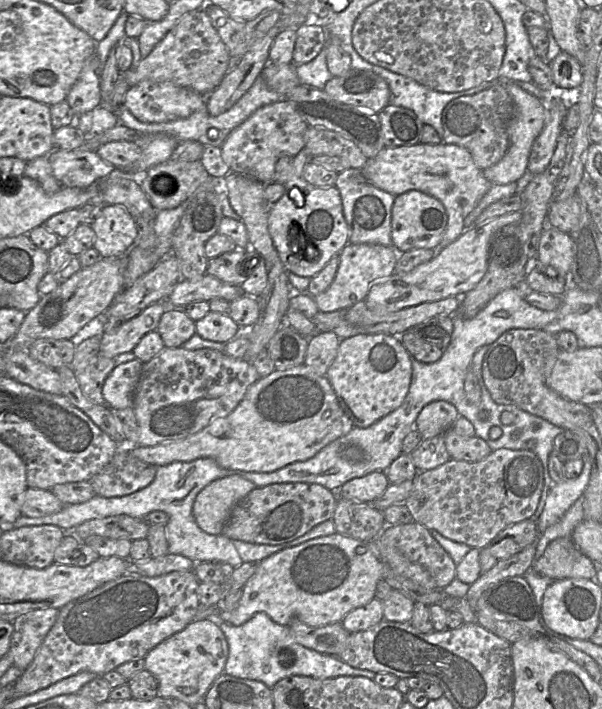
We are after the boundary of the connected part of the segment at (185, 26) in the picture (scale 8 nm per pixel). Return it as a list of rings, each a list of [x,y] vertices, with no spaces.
[[[204,9],[185,14],[157,43],[136,68],[122,72],[122,77],[134,86],[142,80],[171,82],[200,94],[210,94],[230,70],[230,53],[213,27]]]

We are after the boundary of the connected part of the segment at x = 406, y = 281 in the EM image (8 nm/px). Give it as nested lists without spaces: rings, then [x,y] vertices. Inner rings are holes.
[[[516,211],[466,228],[455,241],[444,248],[436,249],[430,261],[418,265],[409,272],[394,273],[375,282],[365,299],[367,307],[374,312],[394,312],[447,297],[463,297],[478,284],[487,271],[492,235],[500,228],[518,222],[521,217],[521,211]]]

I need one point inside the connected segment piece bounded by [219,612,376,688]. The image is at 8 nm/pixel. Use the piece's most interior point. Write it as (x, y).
(260, 649)

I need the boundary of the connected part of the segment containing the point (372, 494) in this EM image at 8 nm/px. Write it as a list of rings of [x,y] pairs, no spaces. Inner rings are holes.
[[[374,471],[346,482],[336,495],[365,503],[373,503],[389,485],[390,482],[384,471]]]

